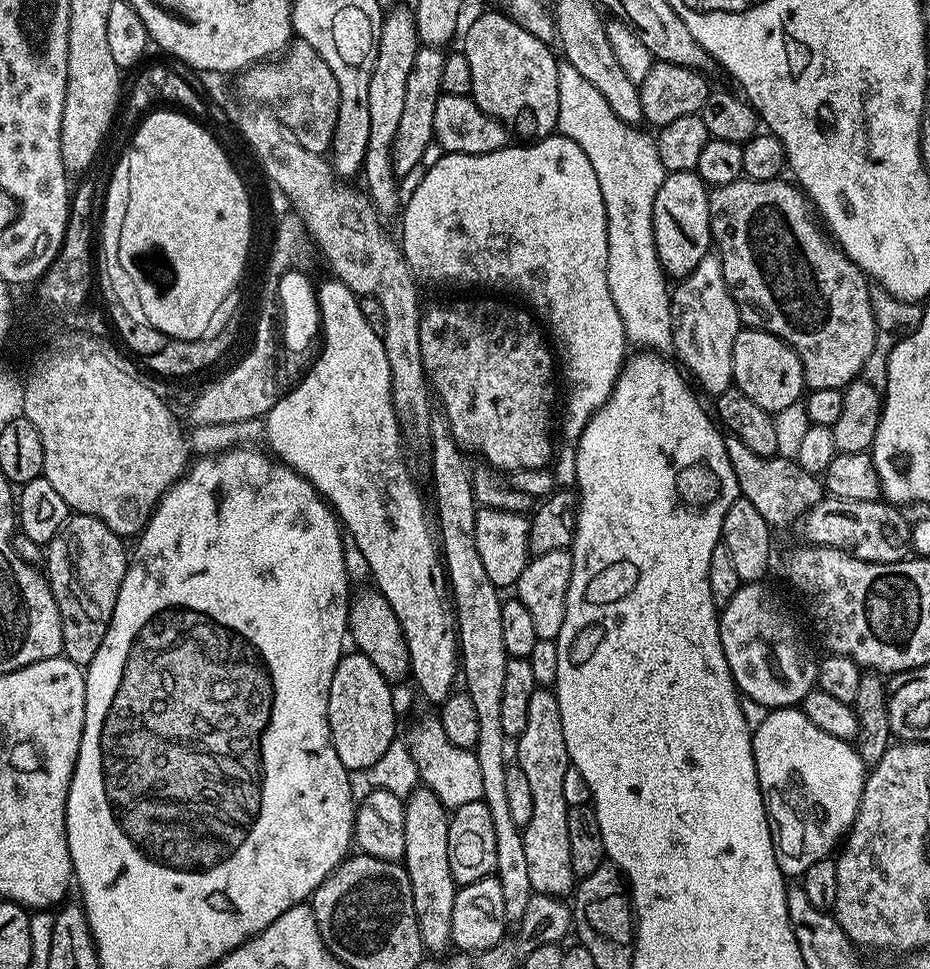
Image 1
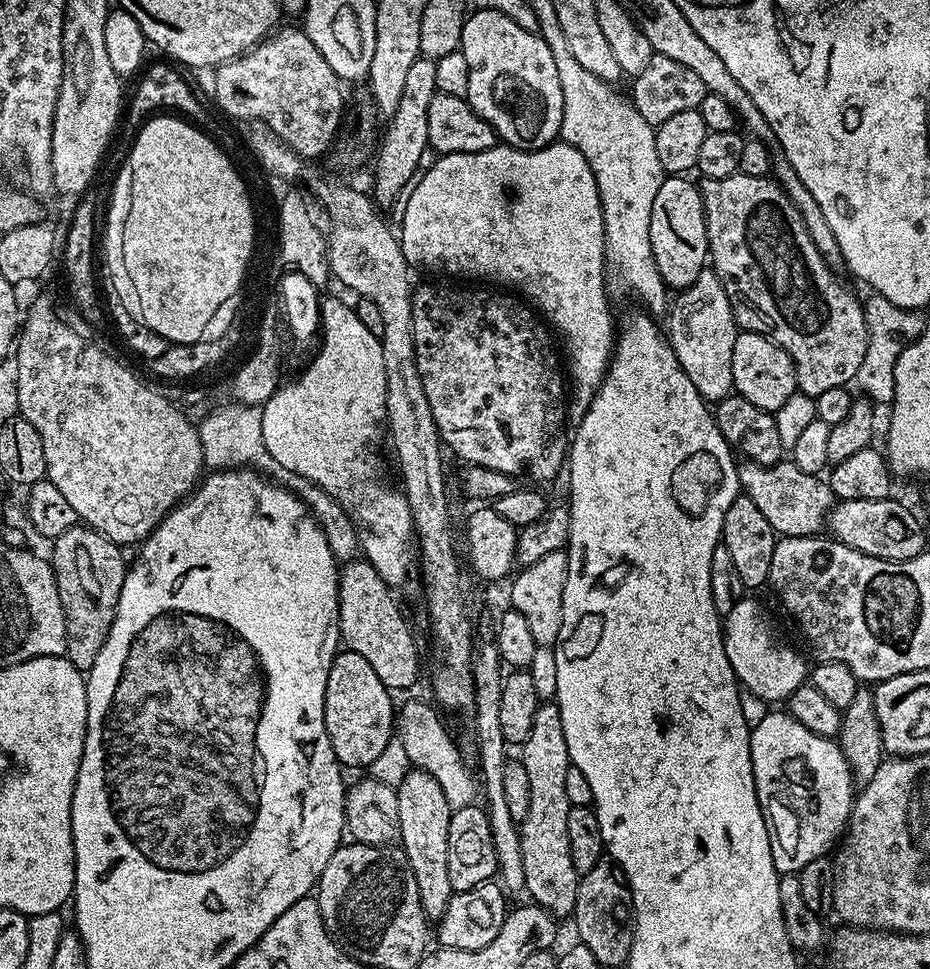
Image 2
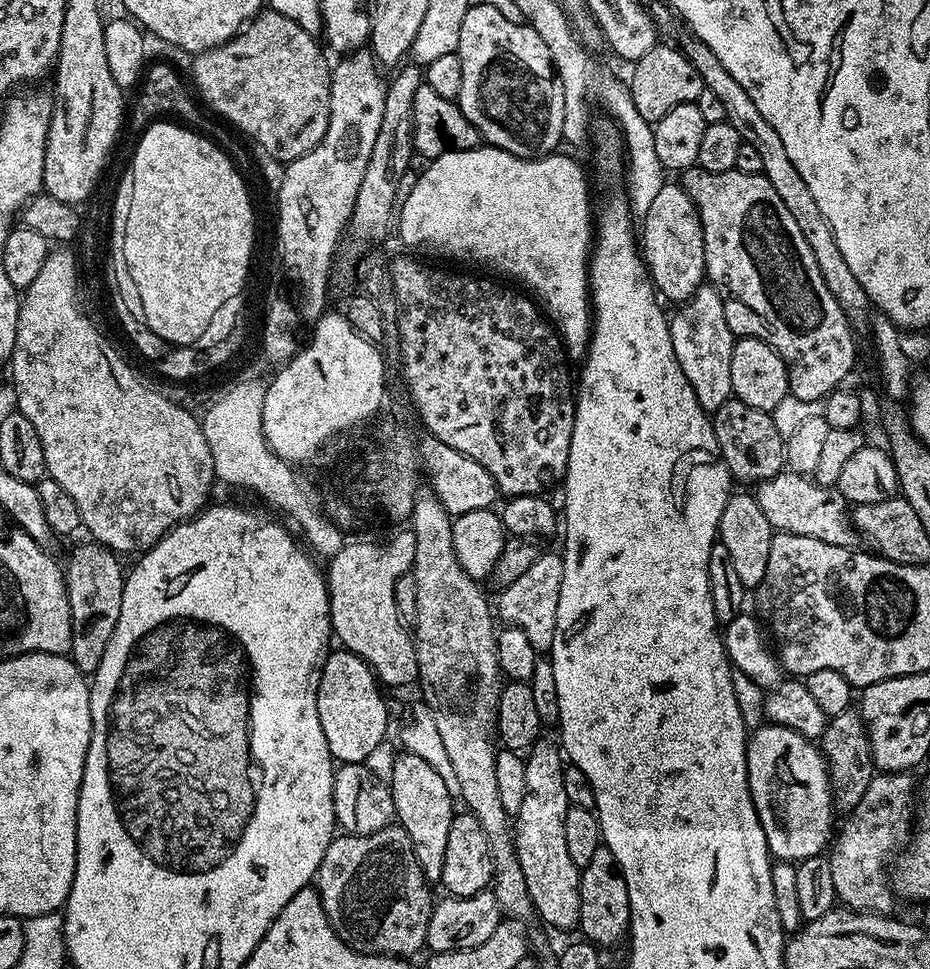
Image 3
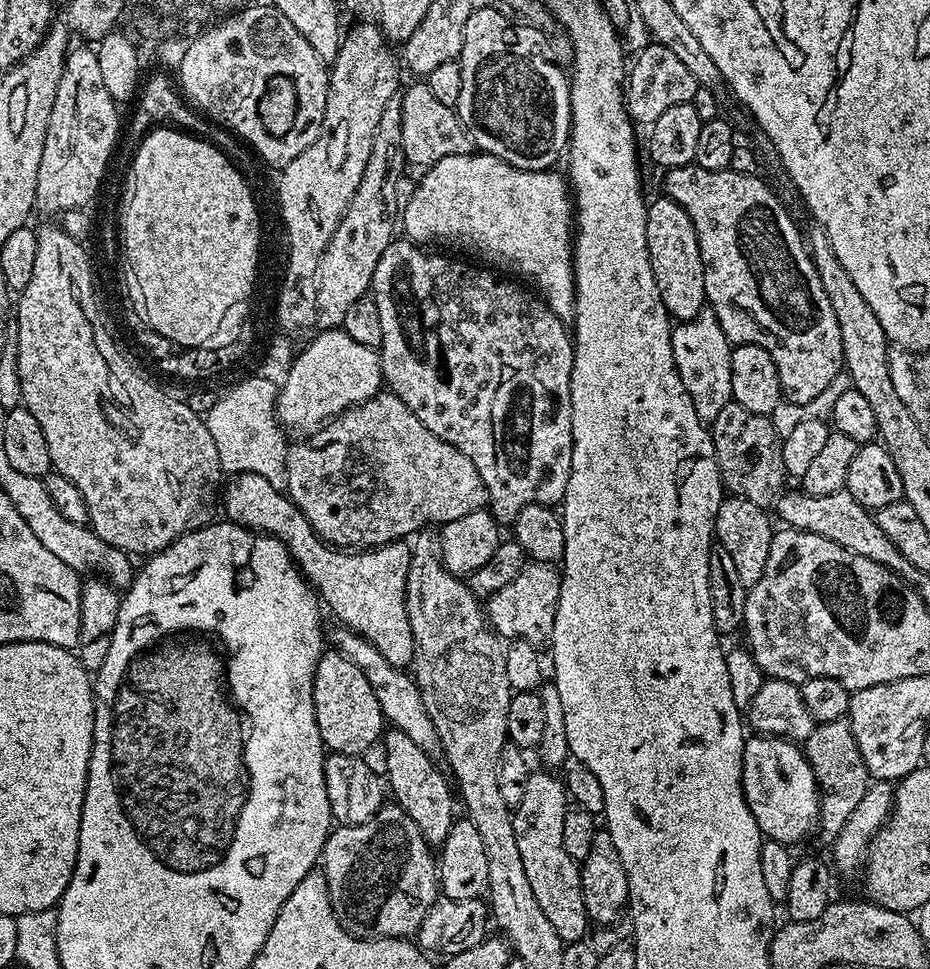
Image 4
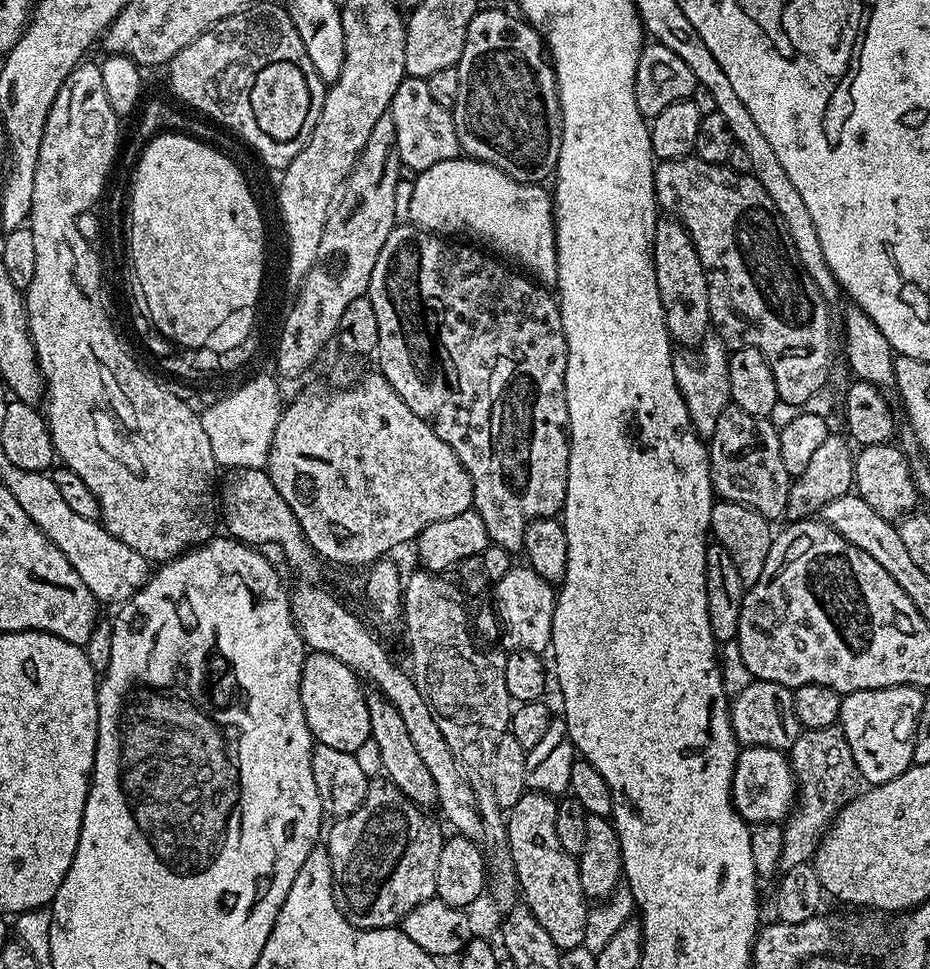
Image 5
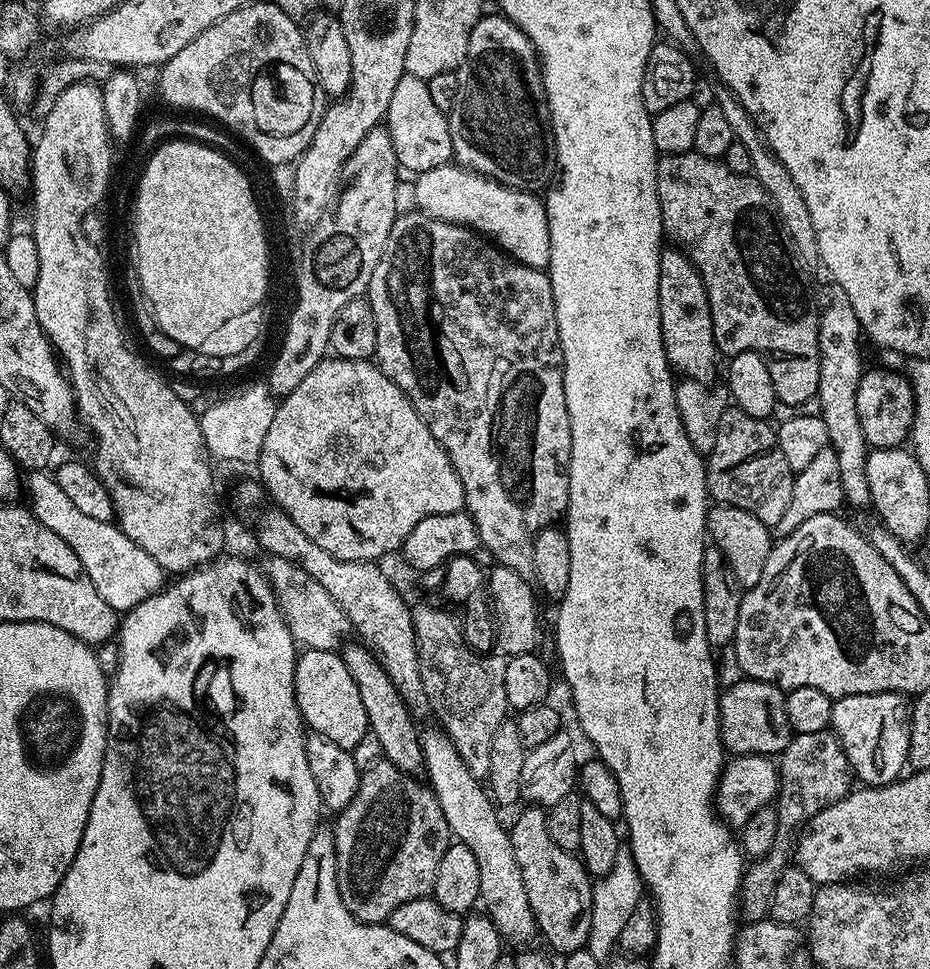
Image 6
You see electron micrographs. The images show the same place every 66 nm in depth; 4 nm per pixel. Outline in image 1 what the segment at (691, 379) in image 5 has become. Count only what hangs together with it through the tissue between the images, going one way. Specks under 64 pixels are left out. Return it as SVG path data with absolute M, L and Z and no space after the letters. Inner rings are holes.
M715 254L704 256L691 274L677 284L680 285L677 288L675 285L670 292L672 348L680 355L679 363L686 369L687 375L697 385L700 383L709 392L709 397L718 397L733 387L734 338L738 338L742 331L740 311L726 286L720 257Z

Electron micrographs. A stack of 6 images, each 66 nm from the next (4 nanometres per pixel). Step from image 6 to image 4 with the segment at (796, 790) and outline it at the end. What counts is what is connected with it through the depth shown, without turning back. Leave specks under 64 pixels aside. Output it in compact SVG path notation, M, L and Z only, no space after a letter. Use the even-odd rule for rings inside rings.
M847 719L817 724L810 738L802 741L802 747L804 756L812 767L816 787L821 791L818 836L820 832L822 839L832 842L842 826L846 826L846 818L850 818L850 813L858 807L858 802L862 802L862 794L866 794L870 783L866 762L862 762L858 742L854 742L854 734Z

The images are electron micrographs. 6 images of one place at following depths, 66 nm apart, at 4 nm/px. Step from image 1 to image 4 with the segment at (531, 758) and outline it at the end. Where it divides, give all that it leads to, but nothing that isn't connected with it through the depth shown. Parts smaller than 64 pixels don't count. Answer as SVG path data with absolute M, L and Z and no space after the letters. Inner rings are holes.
M548 770L533 771L526 782L526 794L512 814L514 842L518 842L518 851L522 857L522 867L526 870L526 879L530 890L534 890L534 899L542 906L542 914L554 926L558 938L565 944L587 937L590 921L586 914L586 902L582 902L580 869L577 861L566 854L562 846L562 818L570 803L564 782L559 775Z

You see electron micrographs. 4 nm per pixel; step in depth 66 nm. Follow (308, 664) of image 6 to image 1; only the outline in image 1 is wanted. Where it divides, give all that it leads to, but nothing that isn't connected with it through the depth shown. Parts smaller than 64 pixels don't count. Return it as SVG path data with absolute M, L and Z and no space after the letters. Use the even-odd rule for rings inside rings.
M352 650L341 655L338 666L334 670L334 678L330 682L328 691L328 725L330 726L330 738L342 766L347 768L349 773L363 773L374 766L378 758L382 758L386 748L397 739L396 720L398 713L392 705L392 688L377 666L370 662L370 658L364 656L359 650Z

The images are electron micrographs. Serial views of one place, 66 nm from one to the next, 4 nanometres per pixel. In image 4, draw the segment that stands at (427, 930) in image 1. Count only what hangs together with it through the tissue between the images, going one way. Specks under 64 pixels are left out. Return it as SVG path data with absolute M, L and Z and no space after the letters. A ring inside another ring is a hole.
M389 727L382 737L386 748L386 784L392 787L391 799L399 804L410 818L414 818L414 826L422 832L422 838L426 838L429 846L439 846L444 843L446 834L450 834L454 813L452 813L452 800L454 804L454 790L450 780L443 771L436 769L436 764L429 753L422 750L402 730Z

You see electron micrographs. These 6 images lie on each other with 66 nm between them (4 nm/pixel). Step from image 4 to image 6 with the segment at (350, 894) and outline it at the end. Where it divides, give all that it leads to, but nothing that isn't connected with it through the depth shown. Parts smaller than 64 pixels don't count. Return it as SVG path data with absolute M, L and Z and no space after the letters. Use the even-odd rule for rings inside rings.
M381 758L363 769L357 793L335 817L338 894L342 894L342 902L346 902L350 914L364 924L385 923L402 902L429 895L436 880L438 862L442 862L442 854L448 849L450 833L446 814L442 814L442 806L438 806L431 787L416 780L419 779L415 775L398 770L398 766Z

